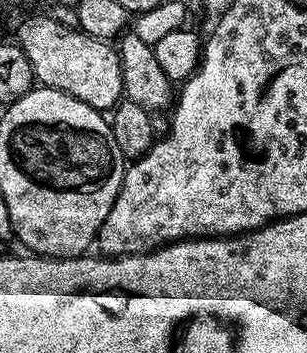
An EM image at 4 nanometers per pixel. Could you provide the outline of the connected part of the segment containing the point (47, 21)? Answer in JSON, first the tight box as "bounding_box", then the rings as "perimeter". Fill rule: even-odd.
{"bounding_box":[19,18,125,111],"perimeter":[[[29,18],[21,26],[19,45],[31,62],[34,79],[41,86],[70,94],[95,110],[112,111],[125,92],[118,51],[108,41],[92,38],[90,34],[53,34],[56,30],[53,18]]]}

